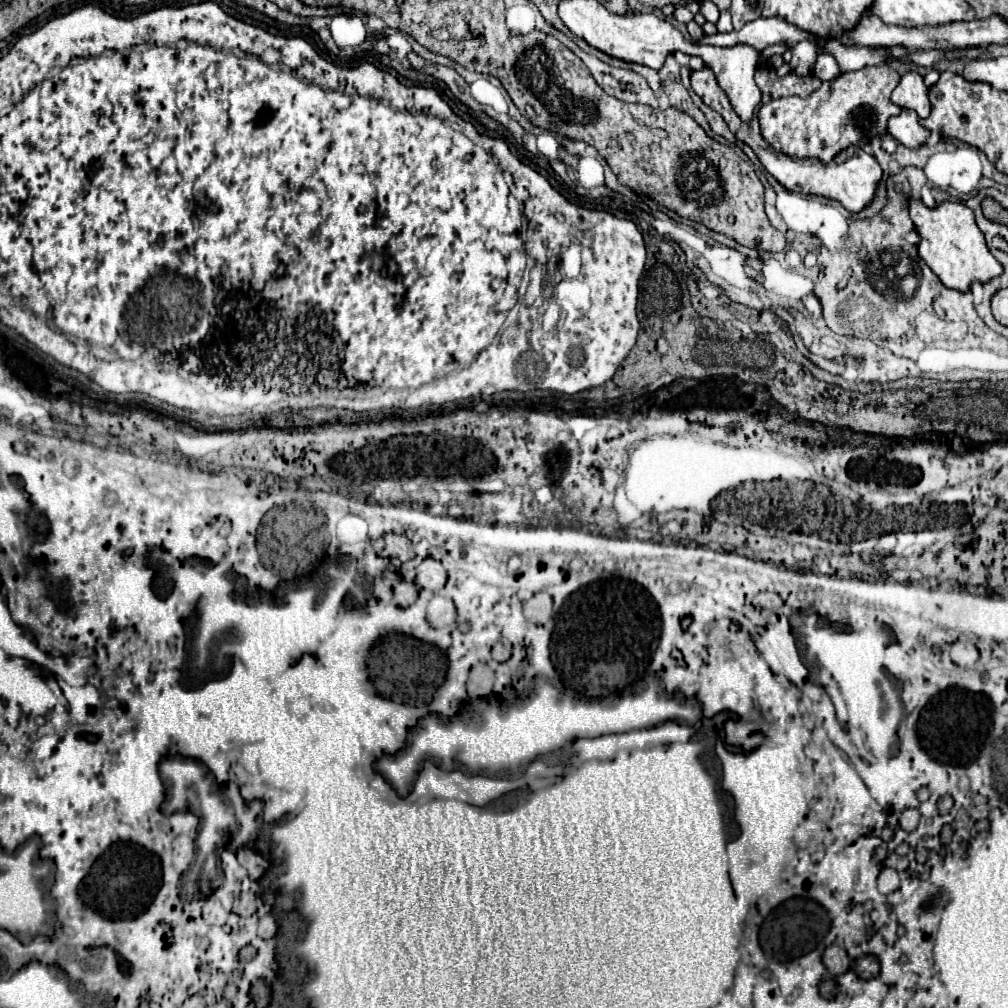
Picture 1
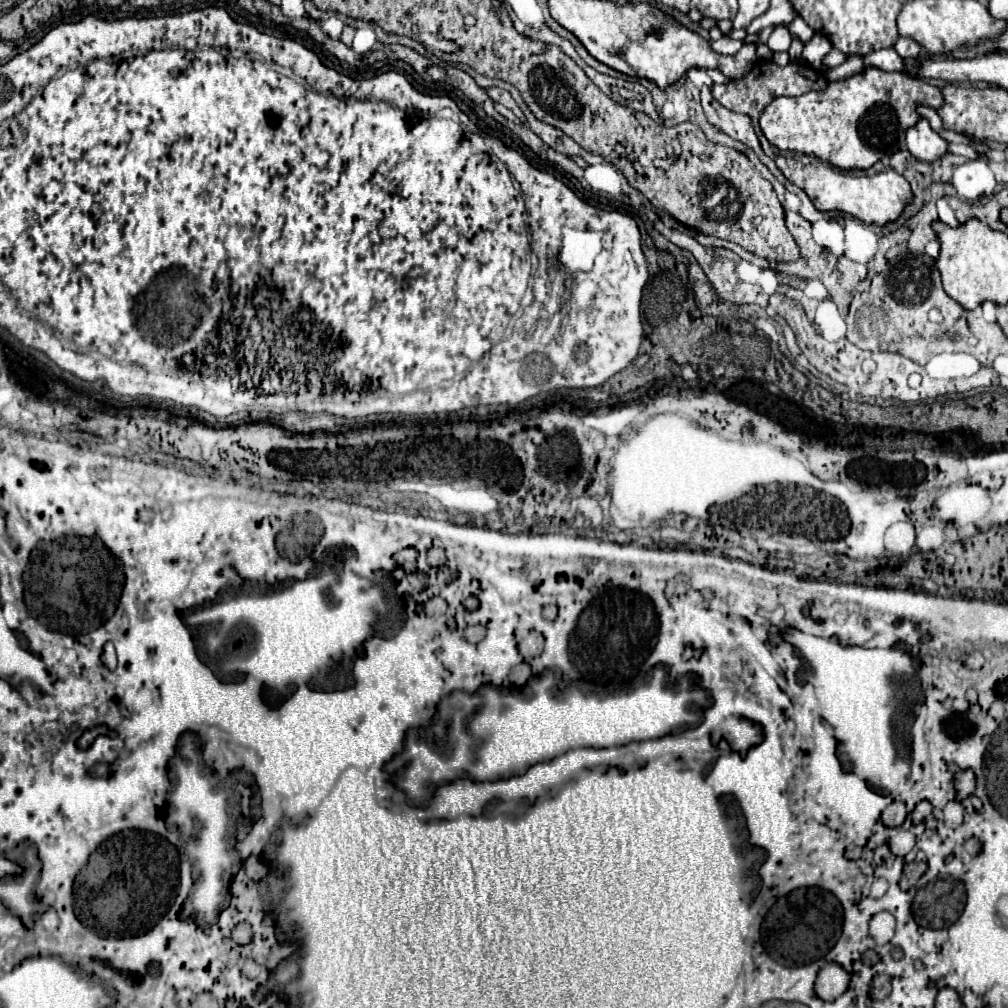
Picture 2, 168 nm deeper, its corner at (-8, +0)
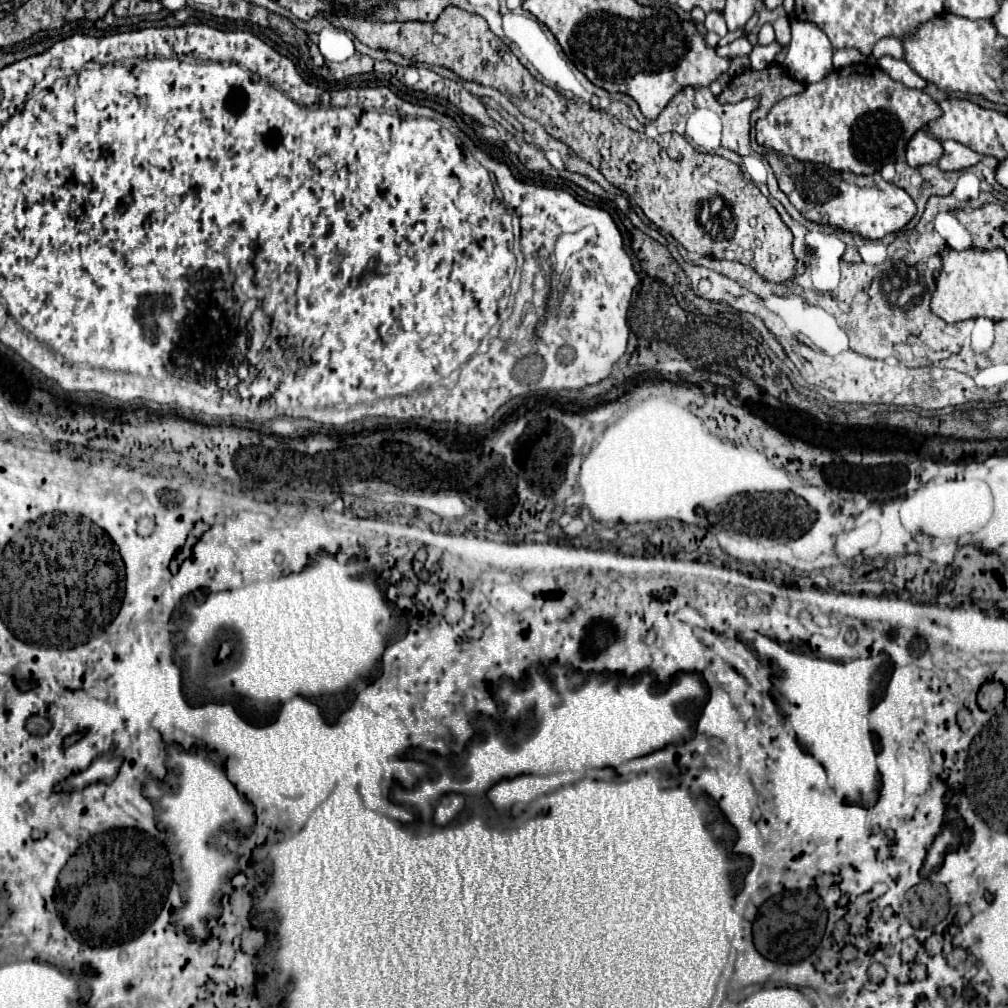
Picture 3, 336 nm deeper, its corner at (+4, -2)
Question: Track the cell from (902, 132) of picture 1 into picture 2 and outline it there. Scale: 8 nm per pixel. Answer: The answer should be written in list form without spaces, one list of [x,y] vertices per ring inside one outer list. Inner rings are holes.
[[[920,118],[906,132],[906,146],[910,154],[922,162],[934,162],[948,150],[948,142],[930,128],[928,120]]]

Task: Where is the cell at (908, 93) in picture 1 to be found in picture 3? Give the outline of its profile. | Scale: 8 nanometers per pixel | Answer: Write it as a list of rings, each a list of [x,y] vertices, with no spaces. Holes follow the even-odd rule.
[[[954,140],[942,142],[942,146],[944,146],[944,156],[938,160],[938,168],[944,172],[958,172],[958,170],[970,168],[984,158]]]

